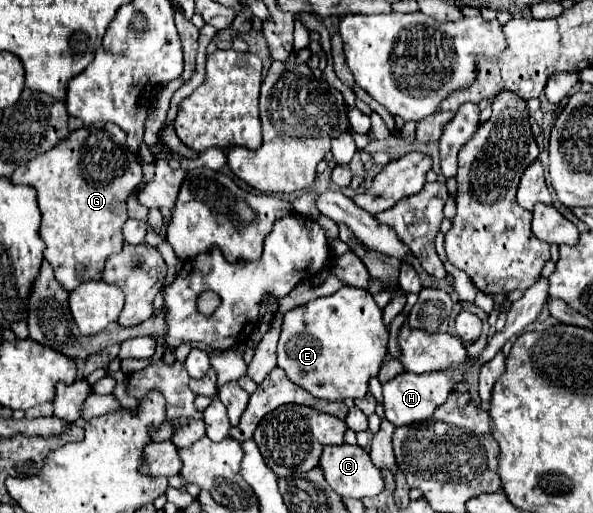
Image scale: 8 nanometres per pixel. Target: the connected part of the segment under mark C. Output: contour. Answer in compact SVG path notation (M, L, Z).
M329 445L319 461L327 483L341 497L375 497L383 489L379 469L371 463L369 453L359 445Z

